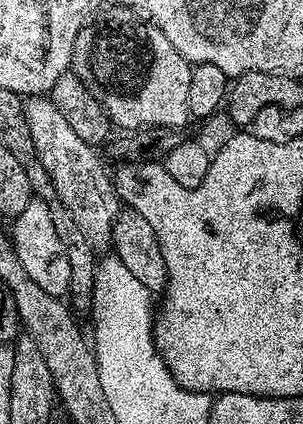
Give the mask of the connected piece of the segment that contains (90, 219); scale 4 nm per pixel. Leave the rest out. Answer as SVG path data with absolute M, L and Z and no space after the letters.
M47 96L25 100L24 114L30 127L30 139L34 139L34 151L42 167L46 167L60 202L70 211L74 223L78 223L93 246L100 251L107 250L116 217L122 211L122 202L116 195L113 178L104 170L103 159L96 154L99 152L71 129L70 123L66 123L62 116L62 111L58 111L58 107L54 107Z

